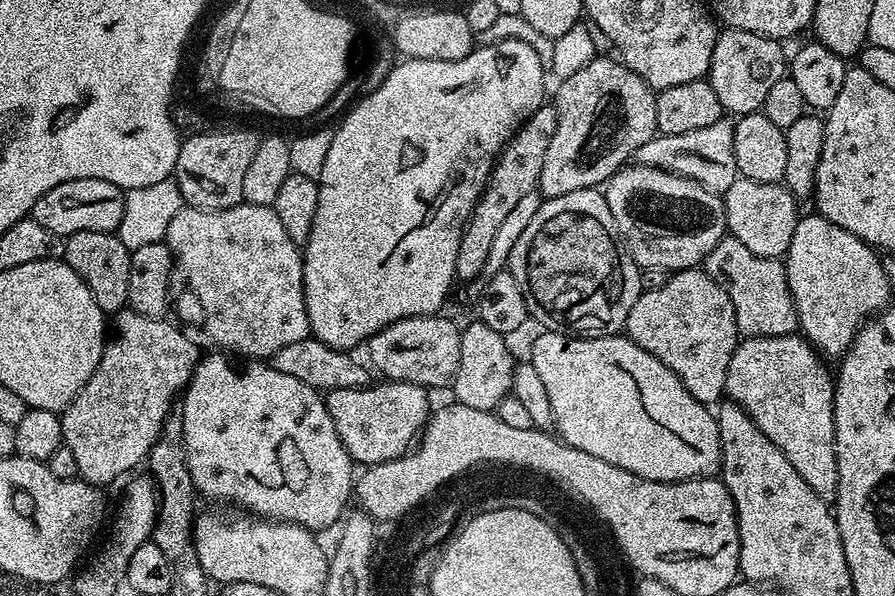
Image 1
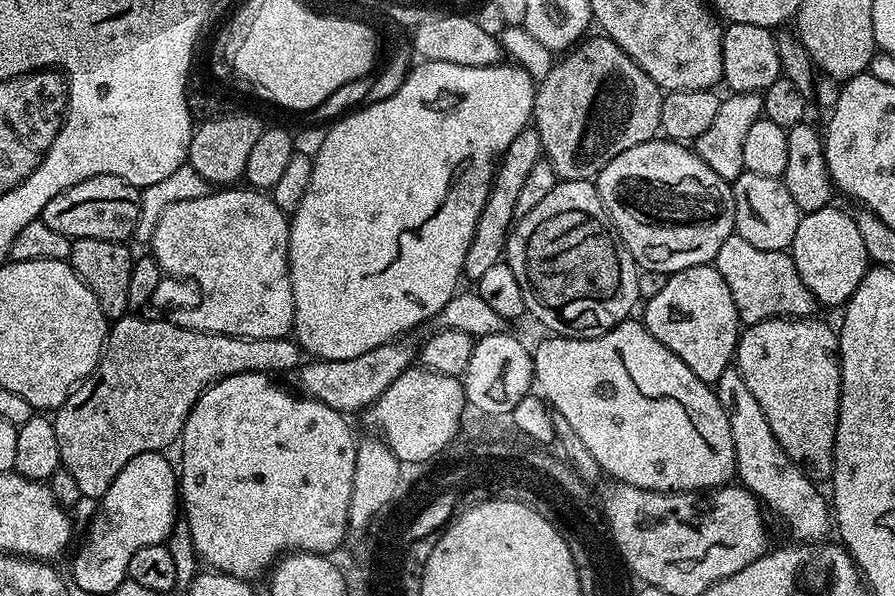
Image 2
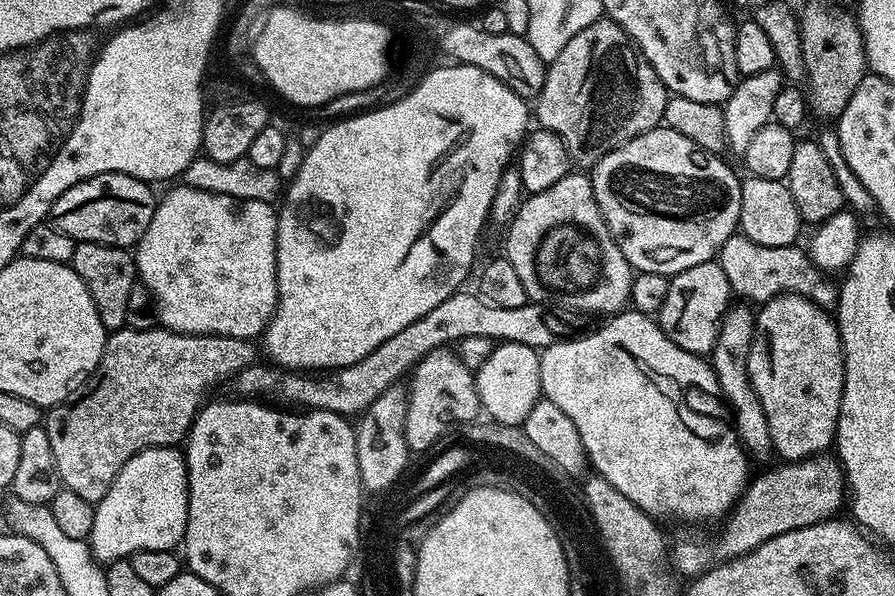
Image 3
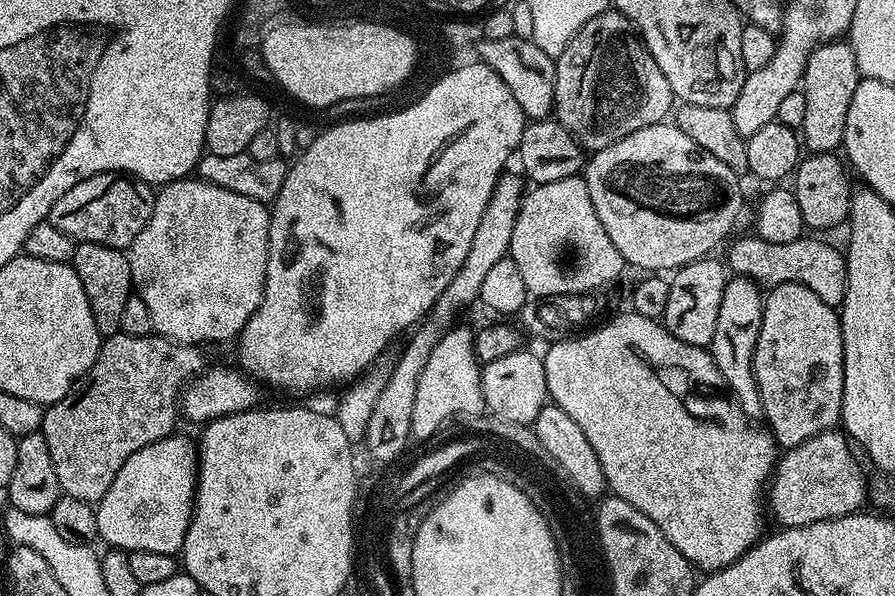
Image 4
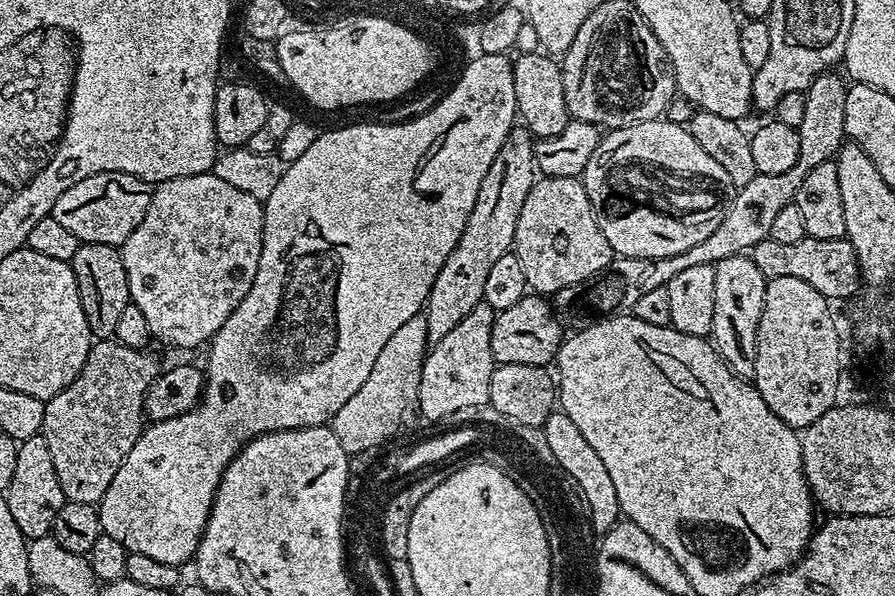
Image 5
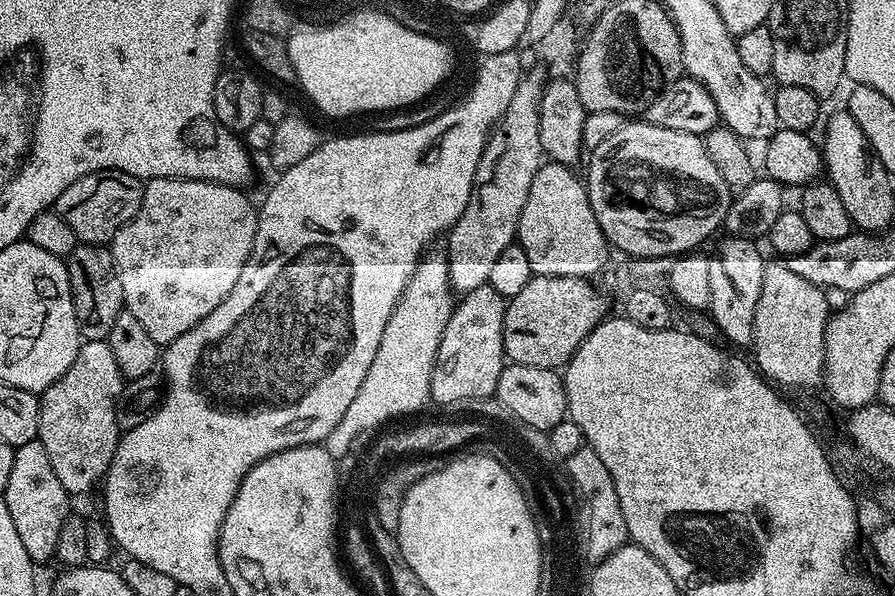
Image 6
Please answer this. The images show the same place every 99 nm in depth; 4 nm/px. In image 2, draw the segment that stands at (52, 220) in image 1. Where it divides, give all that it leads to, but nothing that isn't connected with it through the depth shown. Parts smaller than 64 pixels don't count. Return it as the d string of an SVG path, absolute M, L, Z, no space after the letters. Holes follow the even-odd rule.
M95 176L86 178L50 198L46 202L42 218L46 226L66 234L69 238L102 238L103 240L127 241L136 231L140 217L141 189L125 182L121 176Z

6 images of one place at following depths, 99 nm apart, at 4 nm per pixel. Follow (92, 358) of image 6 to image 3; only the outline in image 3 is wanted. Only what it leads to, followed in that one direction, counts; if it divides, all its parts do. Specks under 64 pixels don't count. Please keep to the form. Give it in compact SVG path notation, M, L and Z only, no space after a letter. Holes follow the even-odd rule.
M125 326L109 335L102 358L83 384L62 403L47 409L42 426L54 450L60 483L86 498L93 506L110 490L110 482L138 454L147 448L176 446L187 437L196 413L205 403L208 388L216 388L223 380L239 377L246 366L257 363L255 343L229 336L182 334L163 326L134 328Z

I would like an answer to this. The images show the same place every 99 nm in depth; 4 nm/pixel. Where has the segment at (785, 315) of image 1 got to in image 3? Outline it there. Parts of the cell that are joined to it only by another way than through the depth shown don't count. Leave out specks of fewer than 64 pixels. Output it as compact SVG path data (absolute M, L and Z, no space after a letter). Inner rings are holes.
M737 234L726 238L718 253L718 262L726 274L726 282L730 282L733 293L740 296L741 301L759 306L785 292L792 292L796 296L805 296L825 310L835 309L838 303L837 285L828 281L831 279L813 264L803 247L758 246L758 242Z

